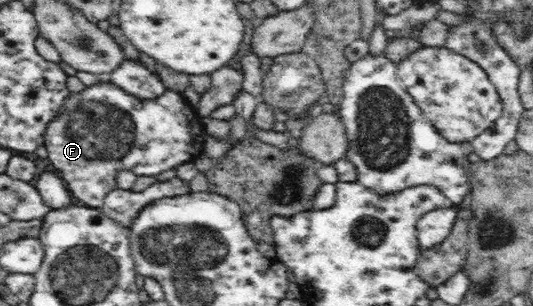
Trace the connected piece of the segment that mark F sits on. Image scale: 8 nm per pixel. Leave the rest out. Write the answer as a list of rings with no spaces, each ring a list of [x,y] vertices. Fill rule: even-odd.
[[[100,77],[96,84],[66,96],[57,118],[46,128],[44,146],[48,152],[48,162],[55,172],[59,172],[72,199],[83,202],[89,208],[102,209],[107,194],[118,188],[116,176],[119,171],[130,170],[138,176],[155,176],[165,170],[193,162],[201,155],[203,137],[206,134],[201,120],[195,108],[177,92],[169,90],[155,100],[143,102],[127,94],[108,77]]]

